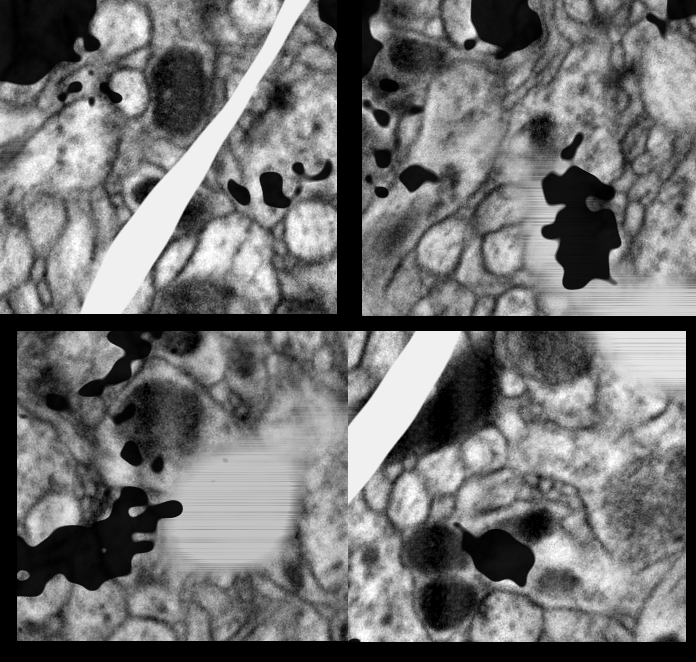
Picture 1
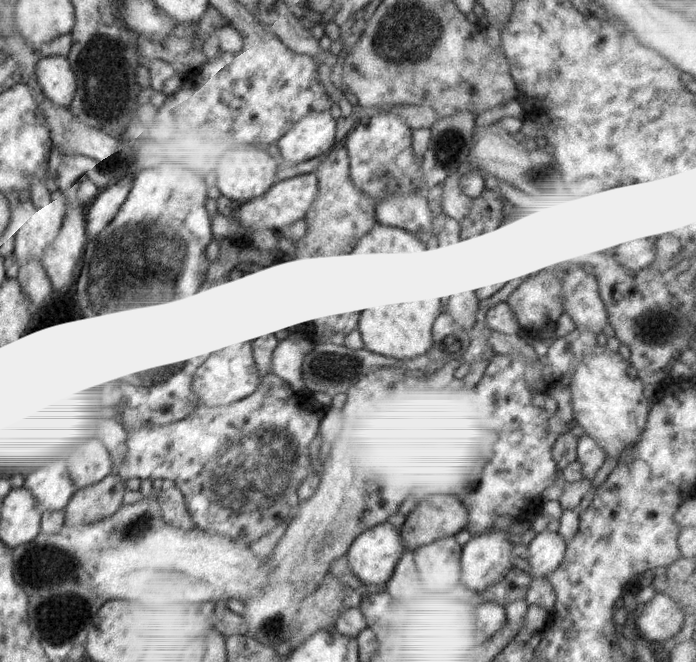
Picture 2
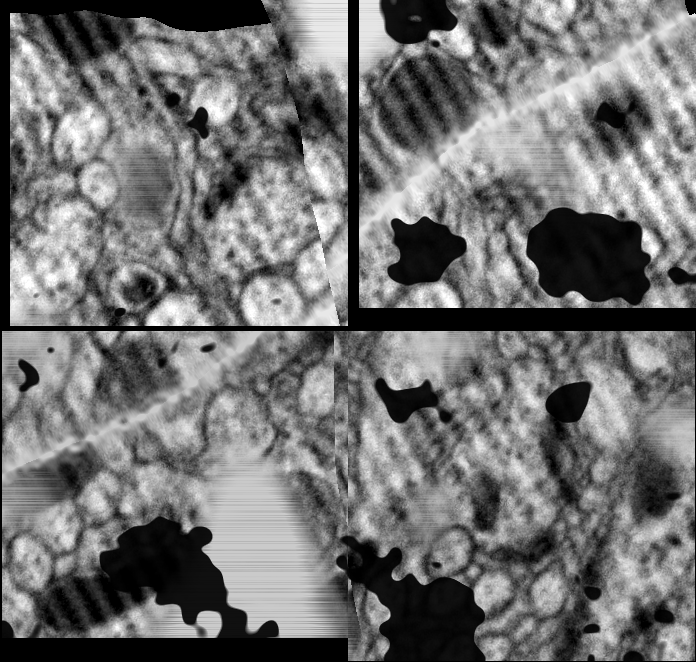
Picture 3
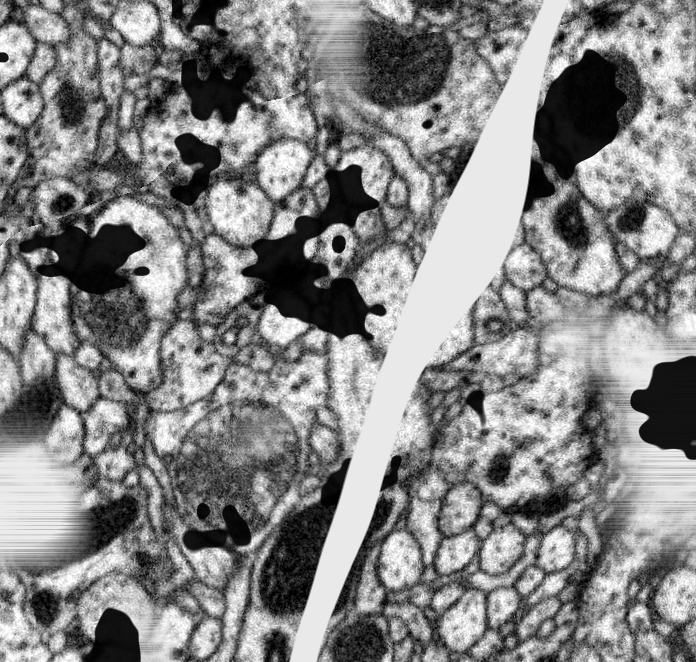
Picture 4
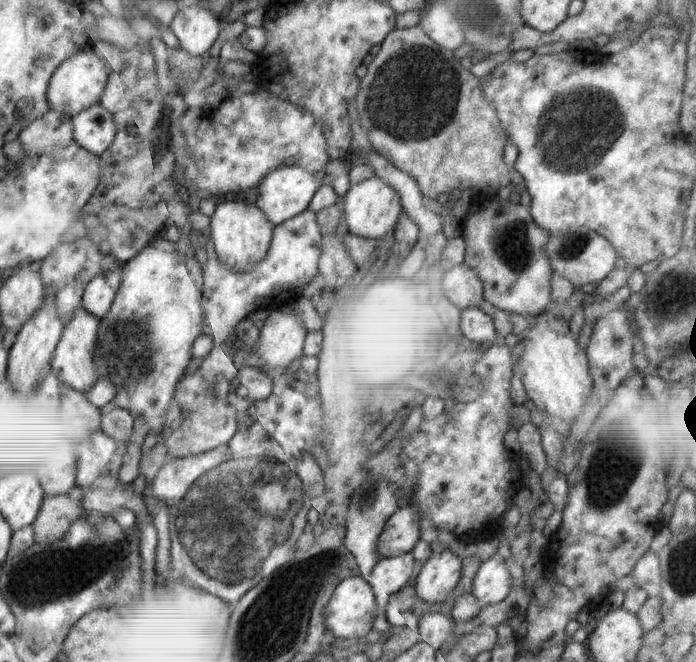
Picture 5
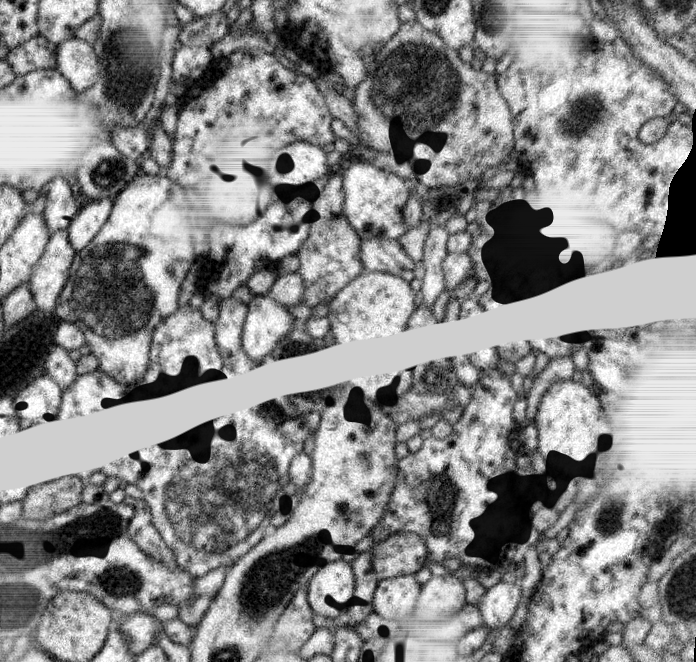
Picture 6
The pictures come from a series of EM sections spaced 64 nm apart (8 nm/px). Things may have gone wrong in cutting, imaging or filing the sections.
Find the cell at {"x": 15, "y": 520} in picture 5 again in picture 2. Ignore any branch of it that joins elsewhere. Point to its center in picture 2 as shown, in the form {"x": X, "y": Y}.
{"x": 52, "y": 485}

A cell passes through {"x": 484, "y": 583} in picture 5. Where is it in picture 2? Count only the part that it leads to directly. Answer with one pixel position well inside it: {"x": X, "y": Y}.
{"x": 546, "y": 551}

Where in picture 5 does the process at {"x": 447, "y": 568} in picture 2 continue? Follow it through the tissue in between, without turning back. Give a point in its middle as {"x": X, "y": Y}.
{"x": 389, "y": 574}

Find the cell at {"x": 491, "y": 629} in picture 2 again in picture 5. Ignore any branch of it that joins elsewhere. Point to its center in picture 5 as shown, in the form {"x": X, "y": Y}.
{"x": 432, "y": 627}

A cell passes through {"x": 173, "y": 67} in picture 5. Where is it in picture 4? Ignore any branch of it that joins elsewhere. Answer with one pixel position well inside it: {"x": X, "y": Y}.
{"x": 133, "y": 60}

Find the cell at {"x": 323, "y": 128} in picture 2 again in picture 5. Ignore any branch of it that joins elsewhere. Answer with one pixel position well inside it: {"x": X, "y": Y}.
{"x": 287, "y": 191}

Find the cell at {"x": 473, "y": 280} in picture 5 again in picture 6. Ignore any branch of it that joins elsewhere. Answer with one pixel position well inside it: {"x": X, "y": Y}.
{"x": 457, "y": 268}

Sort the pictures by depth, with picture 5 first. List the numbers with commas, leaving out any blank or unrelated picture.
5, 4, 3, 6, 1, 2

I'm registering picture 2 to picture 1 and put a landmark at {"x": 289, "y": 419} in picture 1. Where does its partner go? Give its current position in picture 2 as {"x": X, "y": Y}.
{"x": 531, "y": 30}

